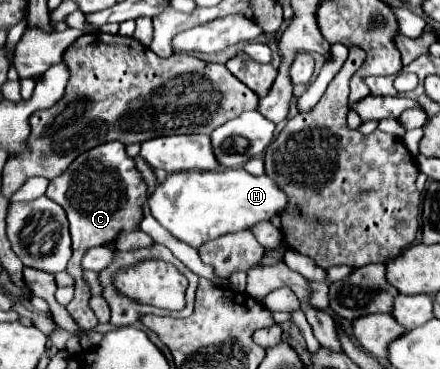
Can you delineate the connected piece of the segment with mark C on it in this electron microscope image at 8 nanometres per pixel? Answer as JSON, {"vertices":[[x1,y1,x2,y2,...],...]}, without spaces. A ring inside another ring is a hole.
{"vertices":[[106,142,104,146,96,146,80,154,68,166,68,170,62,172,62,176,52,178,46,190,46,196,64,208,68,222,70,222,72,258,70,258,66,272,76,280,76,294,74,294,74,300,66,308,84,330,92,330,96,328,98,318,88,306,90,286,82,278,84,270,80,266,80,260,88,248,114,242,122,232,138,230,138,224,142,220,142,204,146,202,146,186,134,166,134,160,126,154,124,144]]}

